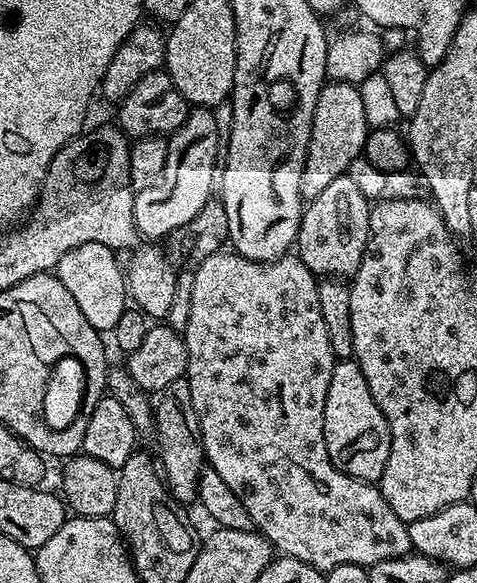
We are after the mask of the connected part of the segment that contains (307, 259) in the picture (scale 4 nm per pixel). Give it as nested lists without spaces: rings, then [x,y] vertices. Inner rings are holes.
[[[353,176],[336,178],[319,192],[319,196],[308,199],[301,211],[301,223],[295,243],[296,257],[315,276],[322,279],[352,279],[353,273],[363,260],[363,252],[369,239],[369,212],[371,202],[365,199],[359,183]]]

